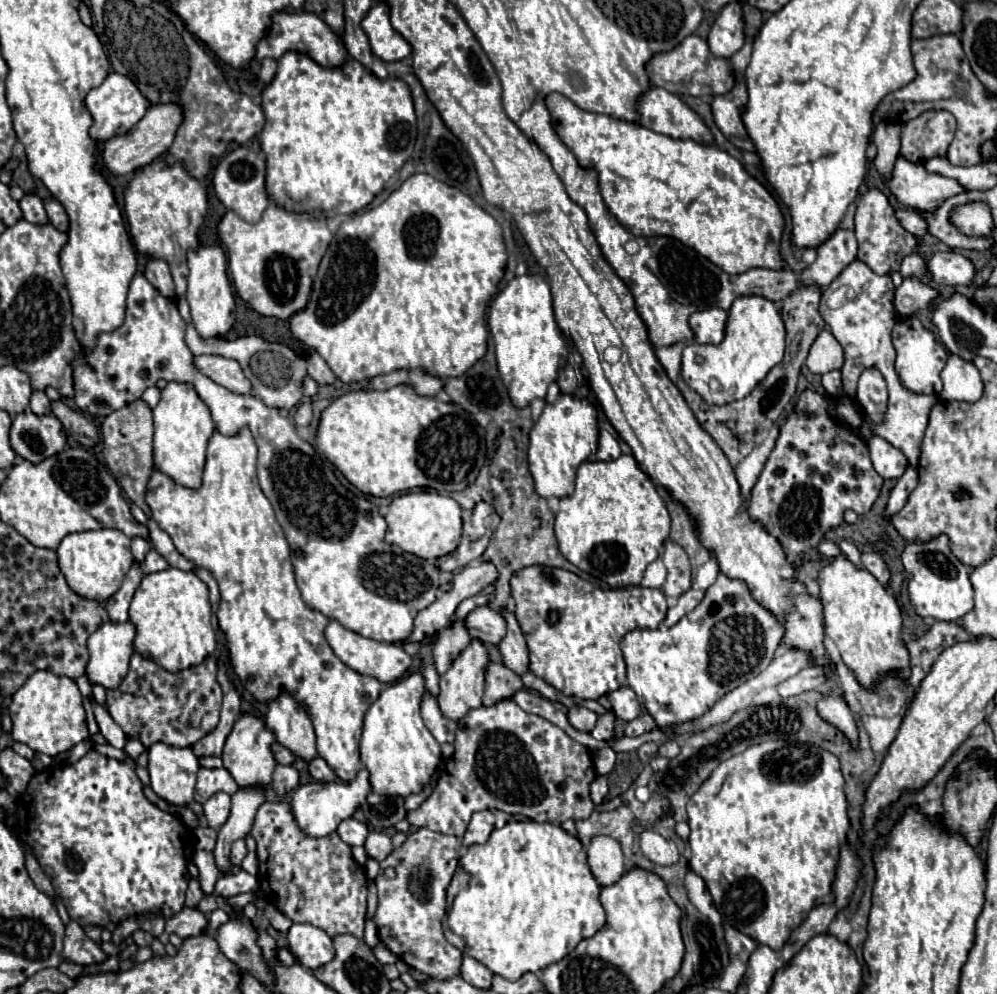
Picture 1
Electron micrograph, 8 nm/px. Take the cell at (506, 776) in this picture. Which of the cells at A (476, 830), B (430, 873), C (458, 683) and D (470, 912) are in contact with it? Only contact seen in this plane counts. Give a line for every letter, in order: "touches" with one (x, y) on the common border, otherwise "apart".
A: touches (473, 815)
B: touches (438, 831)
C: touches (468, 711)
D: touches (545, 821)

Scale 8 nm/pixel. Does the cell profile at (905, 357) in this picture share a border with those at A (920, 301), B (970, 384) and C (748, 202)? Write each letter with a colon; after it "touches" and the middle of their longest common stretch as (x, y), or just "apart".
A: touches (906, 317)
B: touches (940, 375)
C: apart

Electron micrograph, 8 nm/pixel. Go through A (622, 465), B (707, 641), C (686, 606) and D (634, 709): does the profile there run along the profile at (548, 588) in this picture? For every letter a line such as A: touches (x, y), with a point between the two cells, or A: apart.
A: touches (625, 586)
B: touches (621, 649)
C: touches (665, 615)
D: touches (617, 689)

